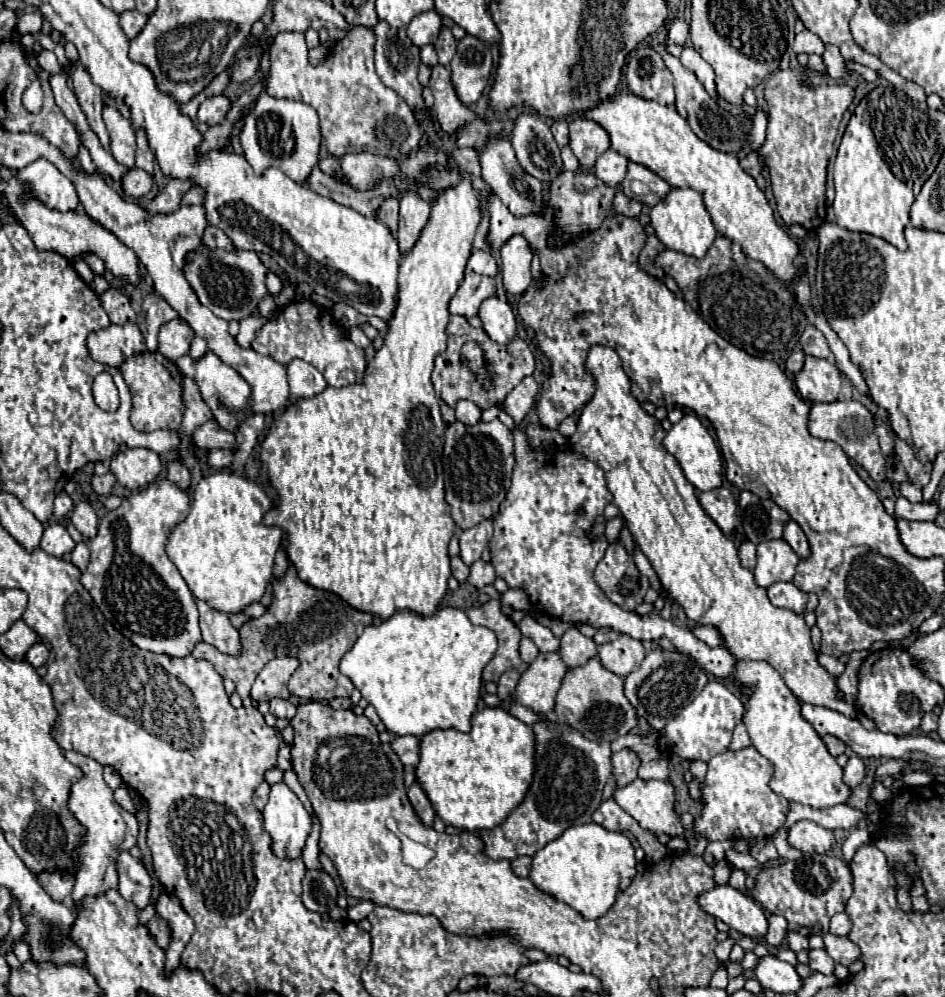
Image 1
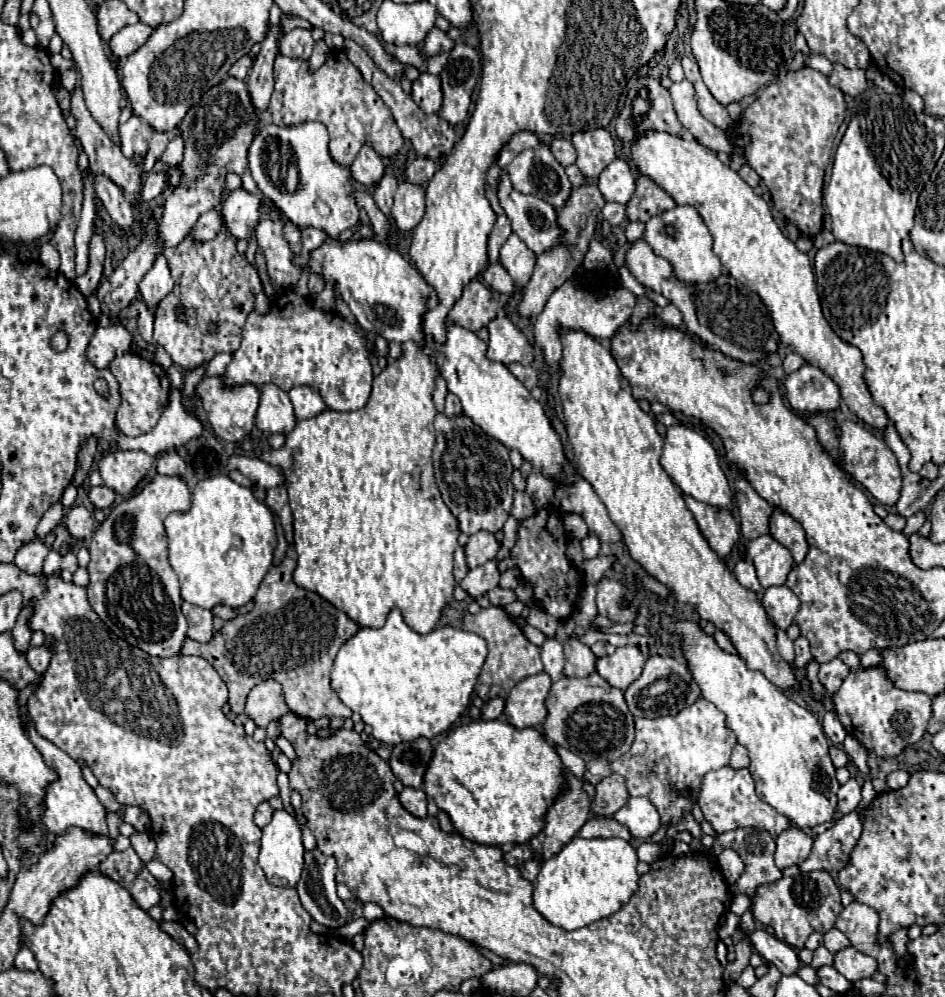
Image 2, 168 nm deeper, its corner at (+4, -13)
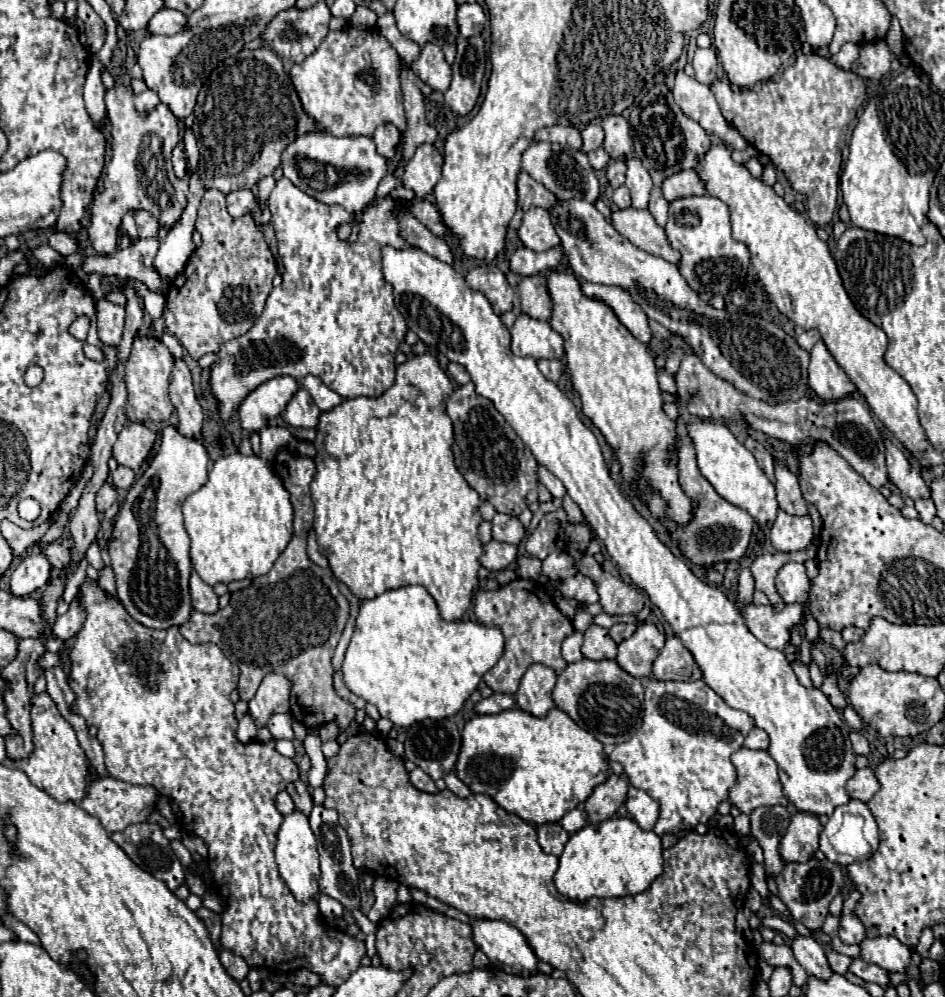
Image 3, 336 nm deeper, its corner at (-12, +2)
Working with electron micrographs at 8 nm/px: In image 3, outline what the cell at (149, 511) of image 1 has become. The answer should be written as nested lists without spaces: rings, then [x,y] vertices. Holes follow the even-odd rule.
[[[176,426],[162,430],[162,442],[144,474],[128,490],[120,508],[108,554],[116,574],[118,598],[126,612],[148,628],[166,630],[190,618],[190,538],[182,524],[182,502],[208,480],[208,452],[198,438],[188,438]]]

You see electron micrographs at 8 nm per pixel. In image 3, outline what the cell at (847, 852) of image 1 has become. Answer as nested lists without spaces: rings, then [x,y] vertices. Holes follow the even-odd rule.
[[[852,890],[848,894],[848,898],[844,900],[844,910],[842,910],[842,922],[840,922],[840,930],[838,936],[844,944],[860,944],[866,938],[866,930],[862,926],[862,922],[854,916],[854,906],[860,900],[860,892]]]

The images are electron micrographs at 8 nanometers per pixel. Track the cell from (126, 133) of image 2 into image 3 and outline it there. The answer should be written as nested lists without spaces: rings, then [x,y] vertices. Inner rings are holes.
[[[144,90],[144,92],[140,92],[140,94],[134,96],[134,106],[140,112],[148,112],[148,110],[152,110],[158,104],[160,104],[160,100],[158,100],[156,92],[152,92],[152,90]]]

